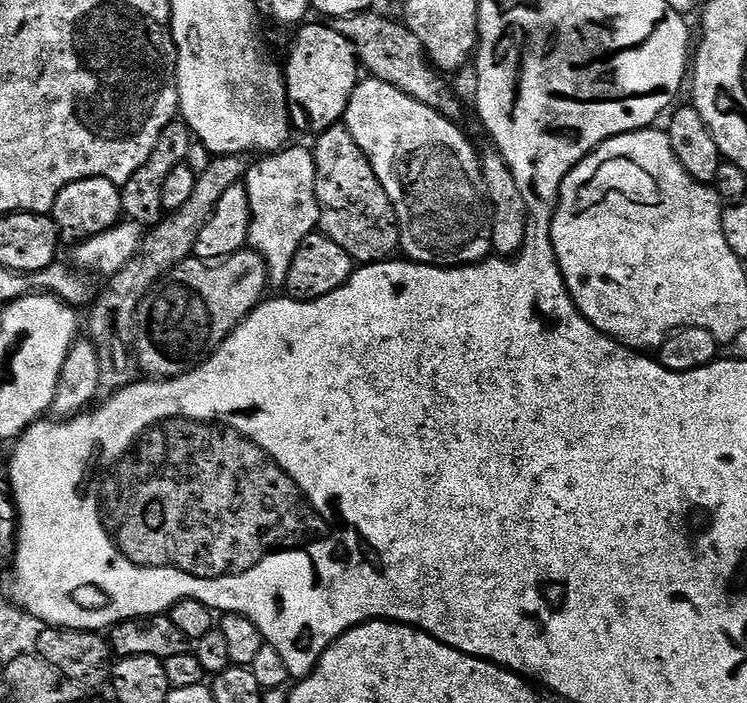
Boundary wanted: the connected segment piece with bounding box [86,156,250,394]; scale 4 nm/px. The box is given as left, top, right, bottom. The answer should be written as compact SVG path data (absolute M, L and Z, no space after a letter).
M216 156L204 174L196 177L194 194L178 210L167 213L164 219L156 223L156 227L145 235L140 251L122 270L118 270L107 281L104 293L91 301L88 312L87 339L92 341L98 354L100 367L100 387L105 393L117 392L119 388L133 383L134 376L128 371L134 368L134 321L136 307L149 290L167 276L174 266L189 259L194 250L194 242L198 242L198 234L202 234L202 226L210 218L214 206L218 206L218 198L230 190L230 186L241 183L248 175L249 161L244 156Z

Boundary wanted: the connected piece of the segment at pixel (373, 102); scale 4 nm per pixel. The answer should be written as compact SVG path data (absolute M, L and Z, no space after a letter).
M364 78L357 83L354 94L350 94L342 123L366 154L378 182L382 182L382 190L386 190L390 198L396 225L400 228L399 251L411 263L431 264L434 268L462 268L465 264L479 264L489 259L492 218L488 197L484 194L480 158L456 122L410 98L410 94L402 94L402 90L390 86L390 82Z

